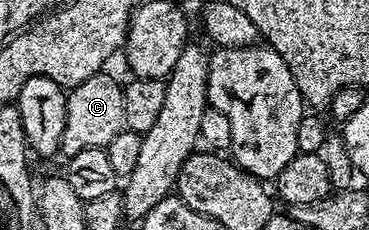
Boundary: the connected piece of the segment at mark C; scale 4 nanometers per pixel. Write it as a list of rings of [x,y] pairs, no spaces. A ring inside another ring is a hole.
[[[108,72],[90,76],[90,80],[82,80],[82,84],[67,91],[66,126],[62,128],[60,144],[60,154],[65,159],[78,156],[78,152],[86,152],[86,148],[107,148],[110,140],[114,140],[114,136],[126,128],[123,95],[124,86],[116,83]]]

